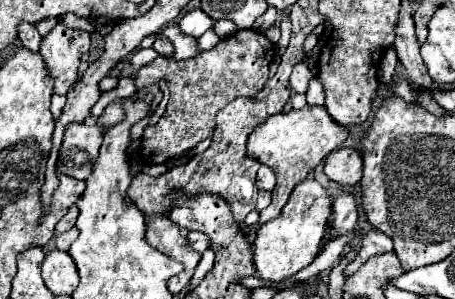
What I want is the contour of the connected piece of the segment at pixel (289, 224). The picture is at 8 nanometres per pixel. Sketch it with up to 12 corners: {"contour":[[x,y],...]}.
{"contour":[[314,178],[256,230],[258,276],[280,282],[320,252],[332,202]]}

